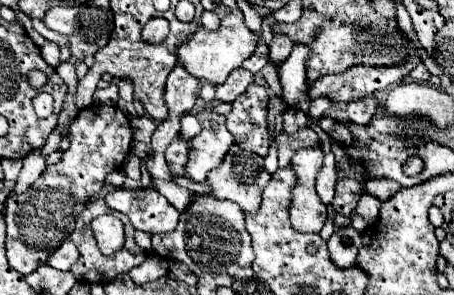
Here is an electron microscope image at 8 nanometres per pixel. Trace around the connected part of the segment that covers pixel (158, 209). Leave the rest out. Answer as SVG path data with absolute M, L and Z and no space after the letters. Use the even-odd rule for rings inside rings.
M123 190L109 192L105 202L113 210L121 210L129 216L131 224L137 230L149 234L165 234L173 232L179 224L177 208L157 190Z

